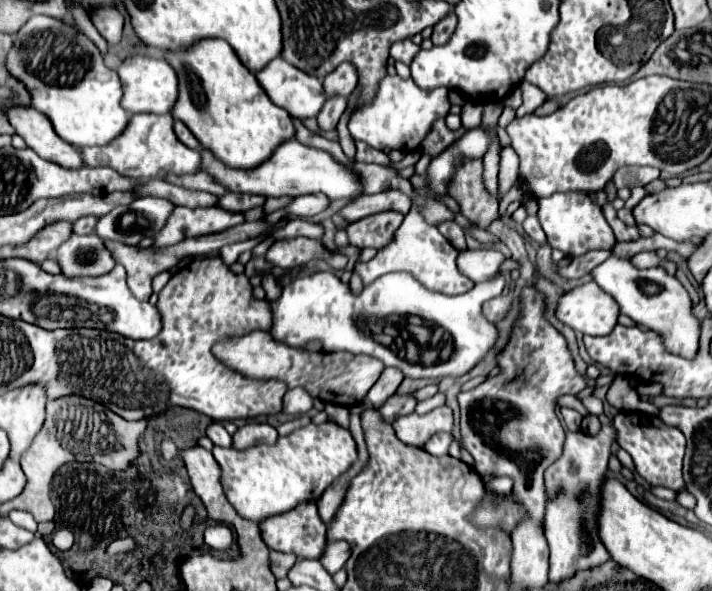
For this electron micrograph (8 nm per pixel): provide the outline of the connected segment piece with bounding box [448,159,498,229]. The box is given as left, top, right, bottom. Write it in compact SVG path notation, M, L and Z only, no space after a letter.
M482 159L464 163L464 167L456 171L456 179L452 179L452 187L448 187L448 195L456 199L460 213L472 225L488 229L488 225L498 219L498 199L486 191L482 169Z

